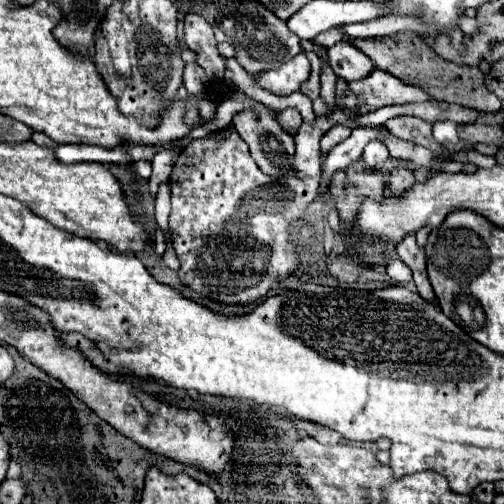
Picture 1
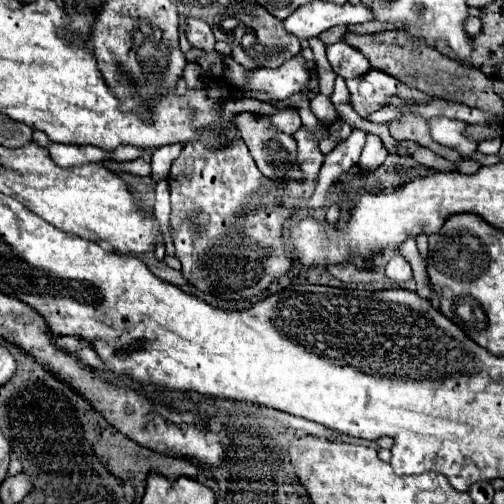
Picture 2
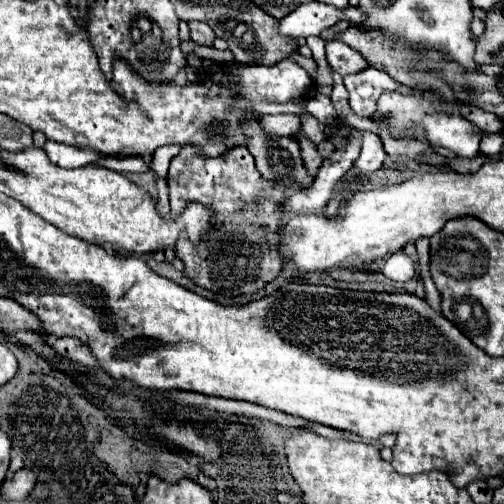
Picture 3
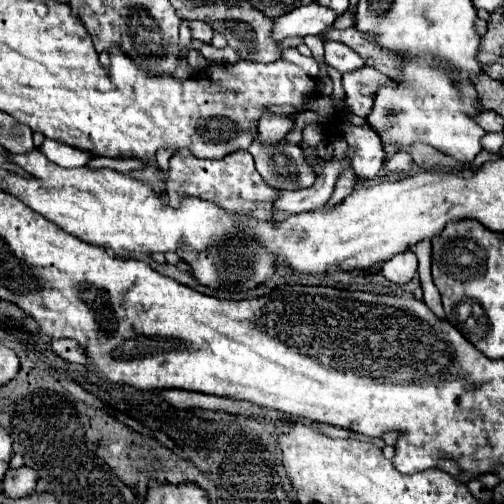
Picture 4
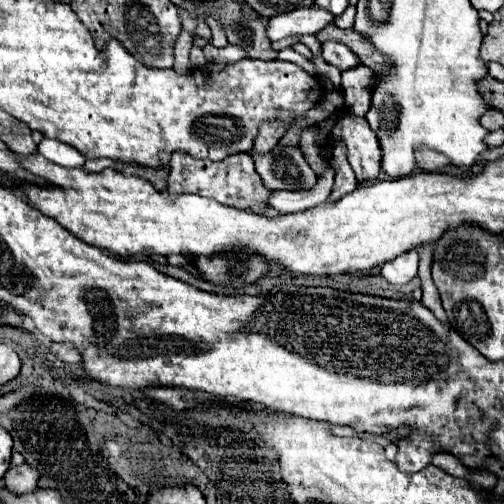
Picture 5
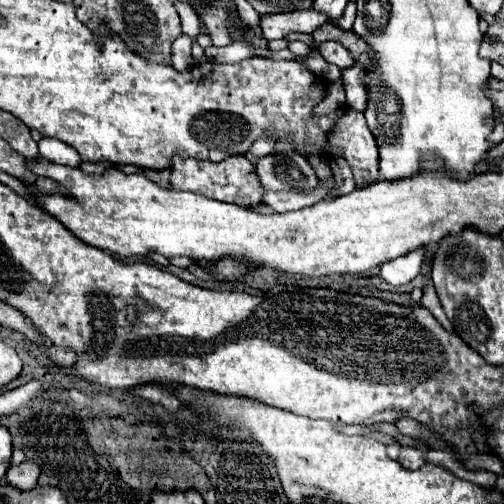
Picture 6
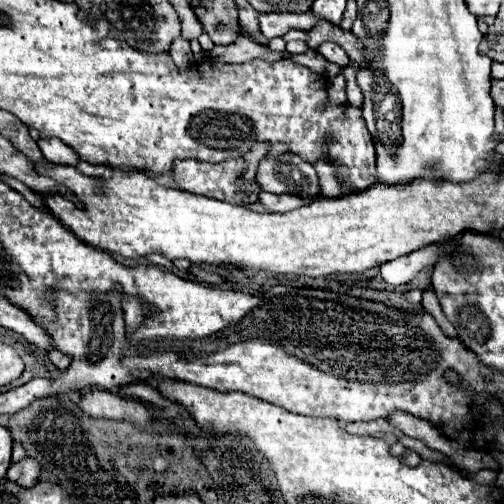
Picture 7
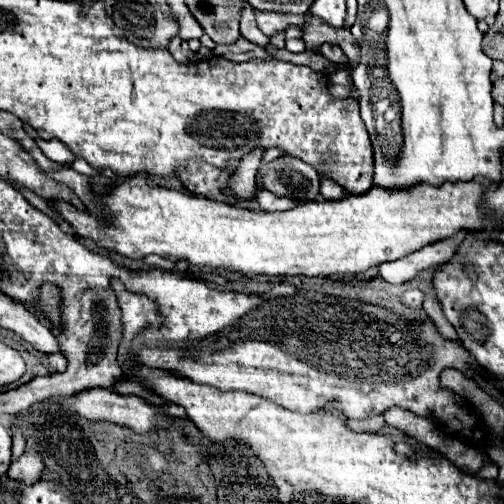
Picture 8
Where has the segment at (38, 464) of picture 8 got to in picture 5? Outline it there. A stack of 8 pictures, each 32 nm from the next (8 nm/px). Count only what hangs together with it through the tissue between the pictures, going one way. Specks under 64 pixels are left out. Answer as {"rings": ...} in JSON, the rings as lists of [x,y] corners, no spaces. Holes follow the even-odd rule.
{"rings":[[[22,464],[22,466],[10,466],[10,470],[4,474],[4,484],[6,490],[12,494],[28,494],[32,490],[36,490],[36,482],[38,482],[40,474],[36,468]]]}

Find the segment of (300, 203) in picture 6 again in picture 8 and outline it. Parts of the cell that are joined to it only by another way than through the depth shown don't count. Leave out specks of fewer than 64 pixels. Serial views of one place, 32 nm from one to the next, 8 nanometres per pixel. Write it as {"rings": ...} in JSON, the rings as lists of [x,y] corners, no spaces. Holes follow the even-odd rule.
{"rings":[[[258,190],[256,200],[258,200],[260,208],[268,210],[268,212],[276,212],[276,210],[284,212],[284,210],[290,210],[290,208],[294,208],[294,206],[300,204],[300,200],[296,200],[296,198],[288,198],[288,196],[280,198],[280,196],[274,196],[268,190]]]}

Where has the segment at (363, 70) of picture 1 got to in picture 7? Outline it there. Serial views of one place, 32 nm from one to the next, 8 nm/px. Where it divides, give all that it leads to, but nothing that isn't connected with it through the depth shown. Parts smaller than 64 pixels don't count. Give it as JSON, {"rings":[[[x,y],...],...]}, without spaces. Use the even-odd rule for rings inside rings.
{"rings":[[[324,42],[318,52],[328,60],[328,62],[334,62],[338,64],[340,68],[346,68],[350,64],[350,58],[346,54],[346,50],[340,46],[340,44],[334,44],[334,42]]]}

